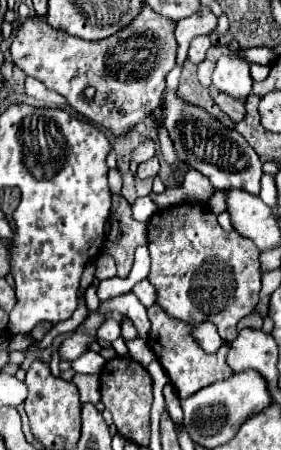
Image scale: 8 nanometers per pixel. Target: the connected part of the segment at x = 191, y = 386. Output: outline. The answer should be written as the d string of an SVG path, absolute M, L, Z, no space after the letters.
M154 304L152 308L148 308L148 318L152 322L150 328L150 336L148 336L148 344L154 350L156 358L160 360L160 364L164 366L166 374L170 376L172 384L176 386L176 392L180 398L188 398L190 394L198 392L200 388L218 382L222 378L228 378L232 374L230 366L226 366L226 352L228 352L228 344L224 344L218 354L206 354L198 342L192 338L192 326L176 320L172 316L168 316L158 304Z

